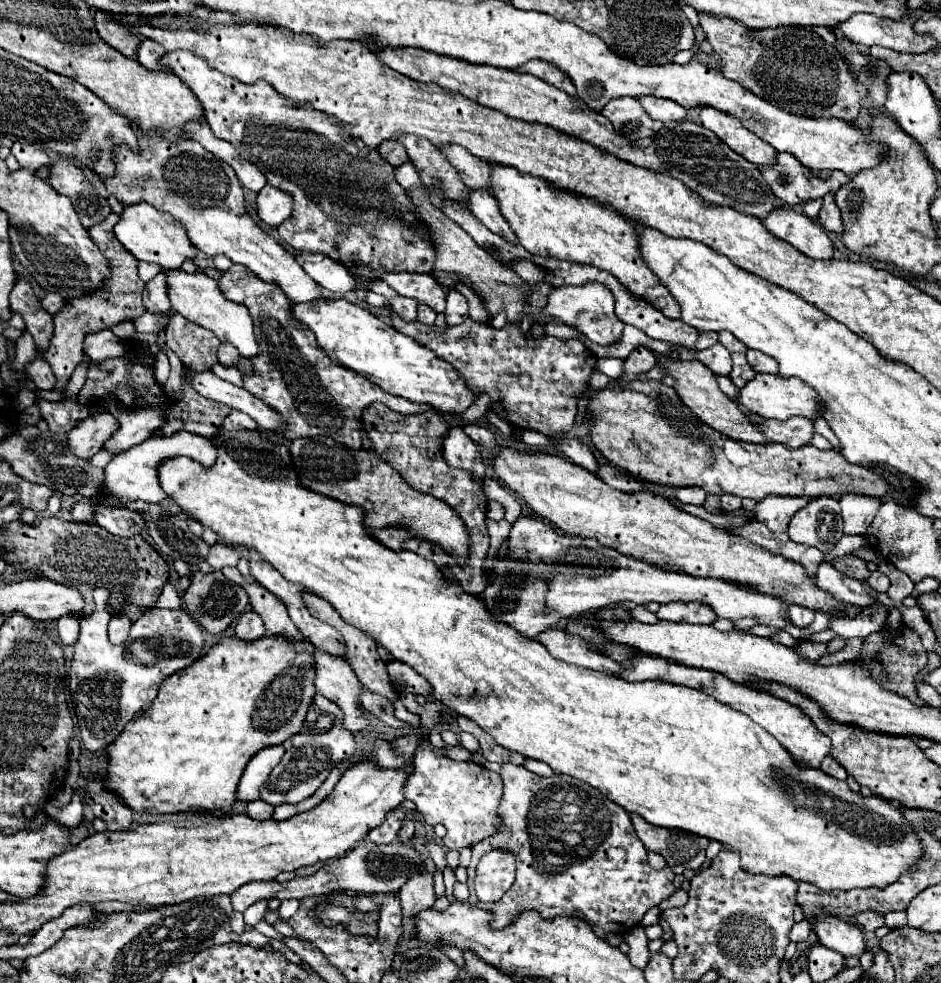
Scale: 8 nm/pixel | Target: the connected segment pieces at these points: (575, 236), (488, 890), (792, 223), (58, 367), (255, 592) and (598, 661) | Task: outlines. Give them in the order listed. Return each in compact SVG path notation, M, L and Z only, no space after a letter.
M489 163L489 167L491 167L491 193L499 201L501 215L507 219L507 223L515 231L519 243L529 253L543 255L543 257L549 255L549 257L563 259L563 261L595 265L597 269L603 269L603 271L609 271L611 275L615 275L629 291L647 299L665 317L669 317L669 319L681 318L680 306L673 299L673 295L667 291L667 287L663 287L659 283L655 273L637 255L639 249L637 249L637 239L635 239L633 227L629 223L625 223L625 219L619 213L615 213L613 207L605 207L605 205L597 203L595 199L577 195L573 191L559 191L549 181L545 181L541 177L533 177L533 175L521 175L519 171L513 171L513 167L493 167L493 163Z
M487 851L477 866L475 893L479 901L497 901L515 881L515 855L511 851Z
M775 207L767 217L761 219L761 223L775 237L791 243L795 249L813 259L833 257L833 243L827 233L807 215L797 213L791 207Z
M111 212L107 219L103 219L101 223L97 223L89 229L91 239L99 245L99 249L105 253L105 257L111 263L111 269L113 269L111 277L95 293L85 295L81 299L67 301L67 305L55 315L55 333L49 341L49 349L43 355L55 373L55 379L57 379L55 389L63 389L67 385L71 373L75 371L75 367L85 359L81 343L87 333L109 329L115 323L121 323L127 319L137 319L139 315L145 313L145 305L141 299L145 283L137 275L137 259L133 259L133 255L129 255L129 251L125 251L125 247L121 247L121 243L113 235L113 225L117 223L117 219L119 219L119 215Z
M225 567L223 575L231 583L237 583L247 591L251 607L261 615L261 619L265 623L265 635L285 635L289 641L305 639L299 633L299 629L293 625L293 621L289 619L287 607L285 607L285 603L281 603L281 599L277 599L273 593L265 591L265 587L261 587L259 583L245 579L235 567Z
M561 627L547 629L541 635L537 635L537 639L547 647L547 651L553 657L557 657L561 661L567 661L567 663L573 663L579 667L587 667L587 669L595 669L595 671L605 671L611 675L621 675L621 671L623 671L623 667L619 663L615 663L613 659L609 659L597 651L591 651L583 639L565 633Z

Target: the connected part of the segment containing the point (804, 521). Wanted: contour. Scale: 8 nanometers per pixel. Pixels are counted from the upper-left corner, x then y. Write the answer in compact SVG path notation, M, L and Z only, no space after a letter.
M813 499L791 517L787 533L795 543L831 551L843 537L839 499Z

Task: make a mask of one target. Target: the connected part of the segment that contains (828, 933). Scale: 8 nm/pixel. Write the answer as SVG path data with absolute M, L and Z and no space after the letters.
M821 915L821 919L813 923L813 931L827 949L833 949L843 957L861 957L867 951L863 931L833 915Z

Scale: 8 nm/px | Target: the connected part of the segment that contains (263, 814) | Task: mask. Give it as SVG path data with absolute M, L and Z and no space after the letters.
M257 799L257 801L249 801L249 803L247 803L247 815L253 817L253 819L265 821L265 819L271 817L271 813L273 813L273 807L271 807L269 803L263 803L261 799Z

